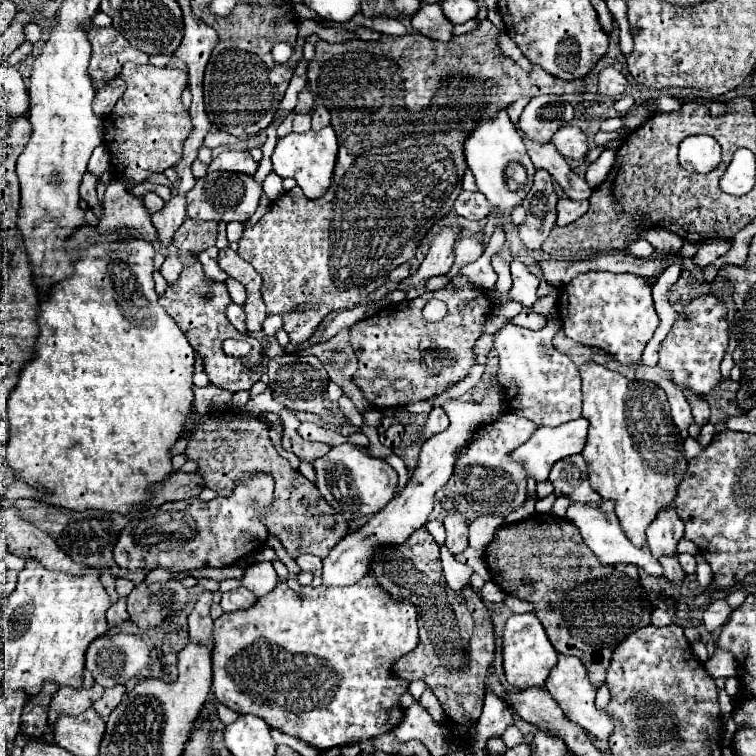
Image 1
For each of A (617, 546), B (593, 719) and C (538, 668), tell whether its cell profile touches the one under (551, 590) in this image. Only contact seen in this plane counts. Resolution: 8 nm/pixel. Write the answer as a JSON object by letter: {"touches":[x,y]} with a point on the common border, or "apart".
{"A":{"touches":[593,551]},"B":{"touches":[583,664]},"C":{"touches":[546,633]}}

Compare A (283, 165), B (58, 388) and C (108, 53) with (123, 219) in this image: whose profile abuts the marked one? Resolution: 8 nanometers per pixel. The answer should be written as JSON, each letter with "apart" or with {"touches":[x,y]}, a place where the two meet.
{"A":"apart","B":{"touches":[145,240]},"C":"apart"}

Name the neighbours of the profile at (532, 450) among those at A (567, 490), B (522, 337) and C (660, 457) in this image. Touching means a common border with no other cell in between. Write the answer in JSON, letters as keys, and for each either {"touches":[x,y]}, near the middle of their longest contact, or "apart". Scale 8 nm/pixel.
{"A":{"touches":[559,460]},"B":{"touches":[560,424]},"C":{"touches":[587,432]}}

